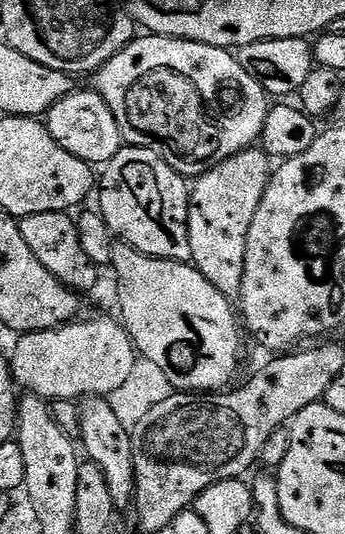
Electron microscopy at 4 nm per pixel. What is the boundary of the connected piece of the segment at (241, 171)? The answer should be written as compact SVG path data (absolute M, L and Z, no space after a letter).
M249 148L209 165L190 186L188 195L188 239L192 253L191 264L218 292L229 298L237 297L242 288L246 236L250 232L250 224L254 220L254 212L258 212L258 204L268 187L270 177L270 166L268 170L268 165L270 165L270 159L263 149Z

